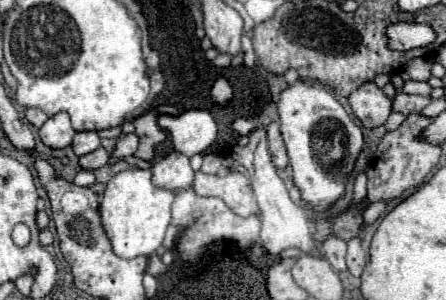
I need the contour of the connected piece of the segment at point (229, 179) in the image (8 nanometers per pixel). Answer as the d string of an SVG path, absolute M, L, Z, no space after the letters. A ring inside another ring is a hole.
M196 172L194 180L194 192L198 196L216 196L222 198L232 212L238 216L250 216L250 214L260 214L254 190L250 182L246 180L244 174L240 172L230 172L226 176L214 176L214 174L204 174Z

